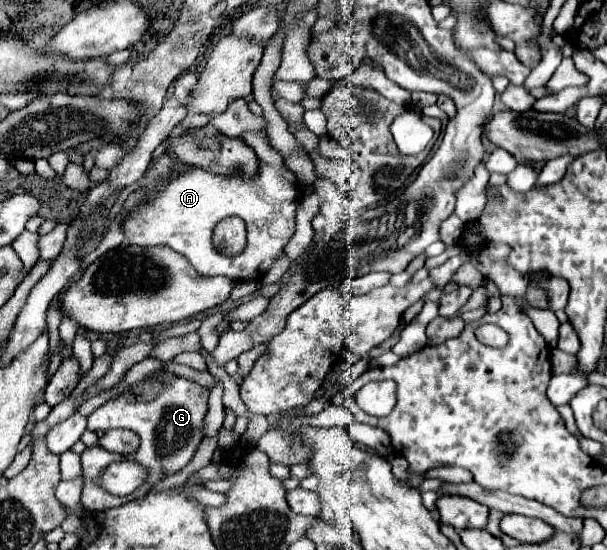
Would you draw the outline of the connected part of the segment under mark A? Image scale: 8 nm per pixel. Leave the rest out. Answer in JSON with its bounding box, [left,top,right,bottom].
[124,164,304,282]

